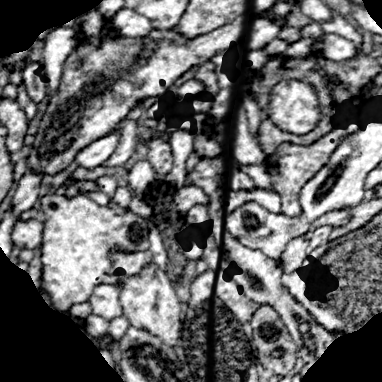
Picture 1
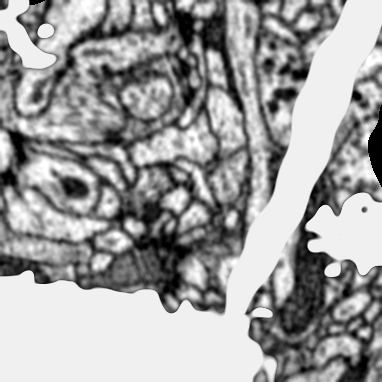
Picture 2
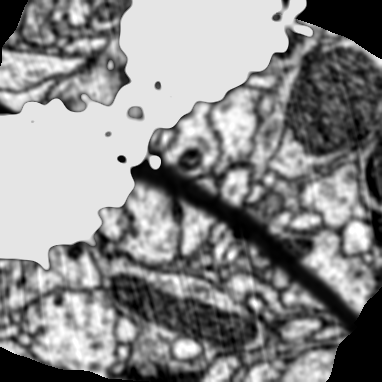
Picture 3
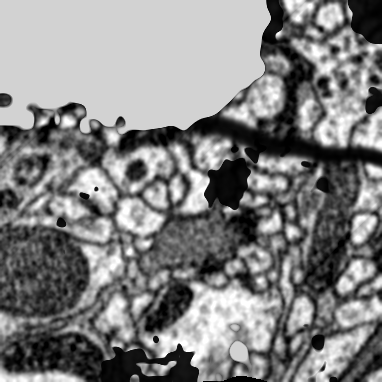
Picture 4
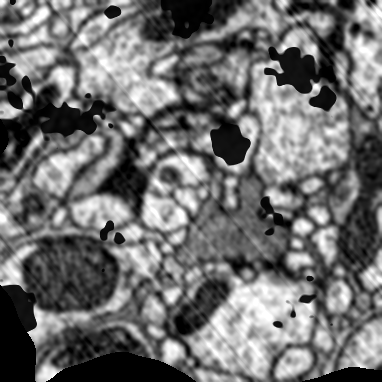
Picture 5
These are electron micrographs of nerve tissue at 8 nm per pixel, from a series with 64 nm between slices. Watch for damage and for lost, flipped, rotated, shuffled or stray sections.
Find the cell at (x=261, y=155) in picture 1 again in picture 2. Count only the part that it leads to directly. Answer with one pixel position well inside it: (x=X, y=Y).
(x=197, y=142)

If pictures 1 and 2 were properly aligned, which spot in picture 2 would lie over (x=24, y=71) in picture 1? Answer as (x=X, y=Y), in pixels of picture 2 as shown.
(x=368, y=313)

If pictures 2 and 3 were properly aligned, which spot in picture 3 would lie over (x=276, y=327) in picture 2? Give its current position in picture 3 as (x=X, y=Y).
(x=267, y=317)

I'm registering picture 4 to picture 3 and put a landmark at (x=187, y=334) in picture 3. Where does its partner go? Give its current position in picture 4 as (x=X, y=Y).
(x=350, y=223)

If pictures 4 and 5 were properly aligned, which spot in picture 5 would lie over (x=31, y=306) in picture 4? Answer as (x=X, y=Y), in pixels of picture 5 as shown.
(x=68, y=306)

